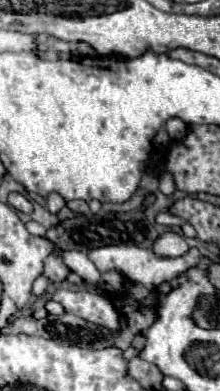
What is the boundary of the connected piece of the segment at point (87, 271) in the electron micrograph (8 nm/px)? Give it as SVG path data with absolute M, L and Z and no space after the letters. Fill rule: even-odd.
M68 250L62 253L62 258L69 270L73 270L75 274L79 274L91 286L99 282L101 274L99 274L99 270L95 268L95 264L89 259L86 251Z

